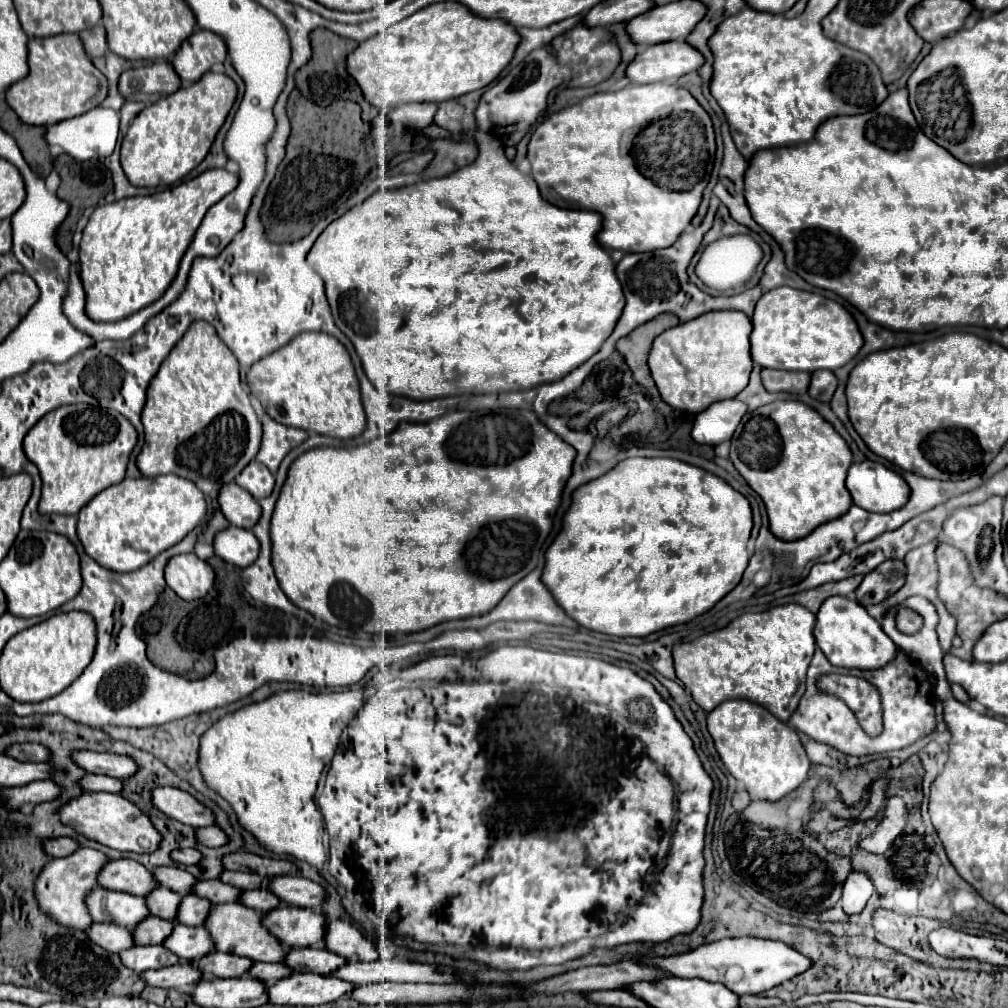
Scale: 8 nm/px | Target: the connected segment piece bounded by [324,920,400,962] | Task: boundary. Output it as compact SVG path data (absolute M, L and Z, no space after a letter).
M334 920L328 922L324 944L334 954L348 958L350 962L372 962L372 960L392 960L400 950L392 942L374 942L360 934L350 922Z

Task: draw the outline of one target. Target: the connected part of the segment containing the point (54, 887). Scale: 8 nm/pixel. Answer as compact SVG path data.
M80 848L78 852L74 852L72 856L64 856L64 858L54 858L38 876L36 882L36 900L40 904L40 908L44 912L48 912L48 916L52 916L56 922L66 924L70 928L80 928L80 930L88 930L94 920L88 912L88 892L92 892L92 888L98 888L98 880L96 874L100 874L100 868L104 868L104 864L108 864L108 856L100 850L94 848Z

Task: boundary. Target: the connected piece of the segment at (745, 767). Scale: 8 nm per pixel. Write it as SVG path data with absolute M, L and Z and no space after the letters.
M726 700L726 702L718 704L712 712L708 712L706 726L708 726L708 732L714 740L716 752L722 758L726 770L746 786L746 790L752 798L770 800L770 802L780 800L782 796L786 796L788 792L798 788L808 778L810 760L804 752L804 746L800 744L800 738L798 738L796 730L790 728L788 724L780 722L766 708L762 708L754 702L748 702L748 700Z

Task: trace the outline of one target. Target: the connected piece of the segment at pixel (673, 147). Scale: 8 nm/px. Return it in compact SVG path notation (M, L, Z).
M662 82L646 86L630 84L618 92L588 96L582 102L548 116L528 142L528 160L532 164L532 174L538 182L540 194L550 204L560 208L600 210L604 216L604 224L598 234L600 244L608 250L624 252L652 252L658 248L668 248L678 240L682 230L698 212L700 198L706 188L704 178L710 180L714 156L716 140L710 116L688 90Z

